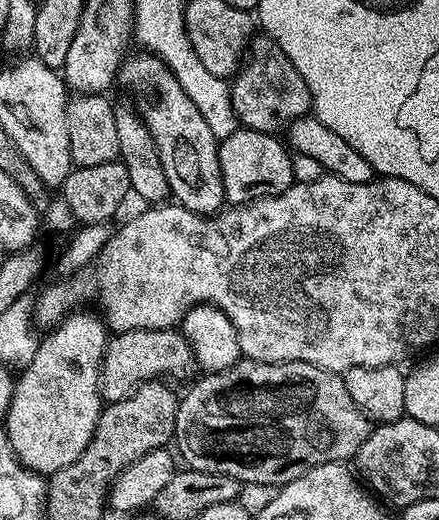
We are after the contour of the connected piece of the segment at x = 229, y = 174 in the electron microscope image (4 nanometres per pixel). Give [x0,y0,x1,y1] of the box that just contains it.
[218,128,292,203]

